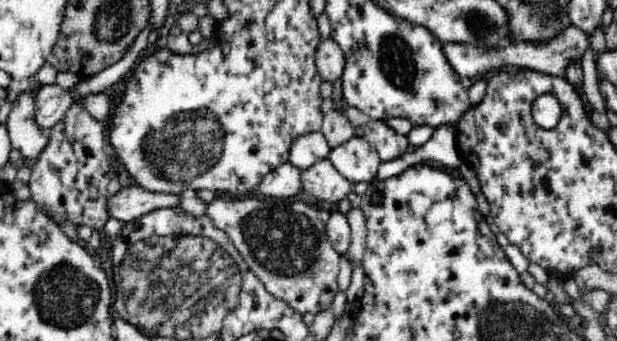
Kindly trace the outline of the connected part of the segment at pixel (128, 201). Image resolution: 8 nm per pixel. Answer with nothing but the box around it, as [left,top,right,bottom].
[106,185,180,223]

